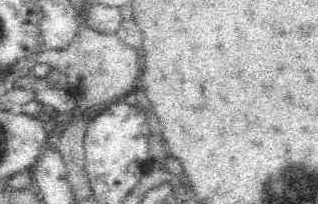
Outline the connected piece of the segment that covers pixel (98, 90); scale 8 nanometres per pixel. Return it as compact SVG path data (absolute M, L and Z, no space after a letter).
M83 23L65 48L45 48L31 54L31 60L33 64L47 64L51 69L66 74L67 90L76 96L78 106L83 107L84 112L91 113L106 103L124 98L129 92L137 92L143 67L140 50L123 42L116 33L97 32Z

